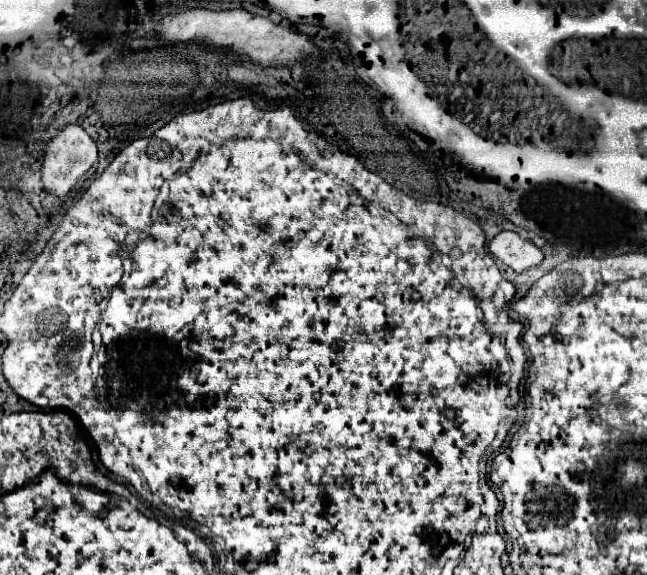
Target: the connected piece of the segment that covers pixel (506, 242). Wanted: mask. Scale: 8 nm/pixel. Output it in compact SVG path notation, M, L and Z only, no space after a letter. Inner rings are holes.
M500 232L490 244L488 250L506 266L516 272L538 266L544 260L544 254L530 240L520 238L516 232Z

